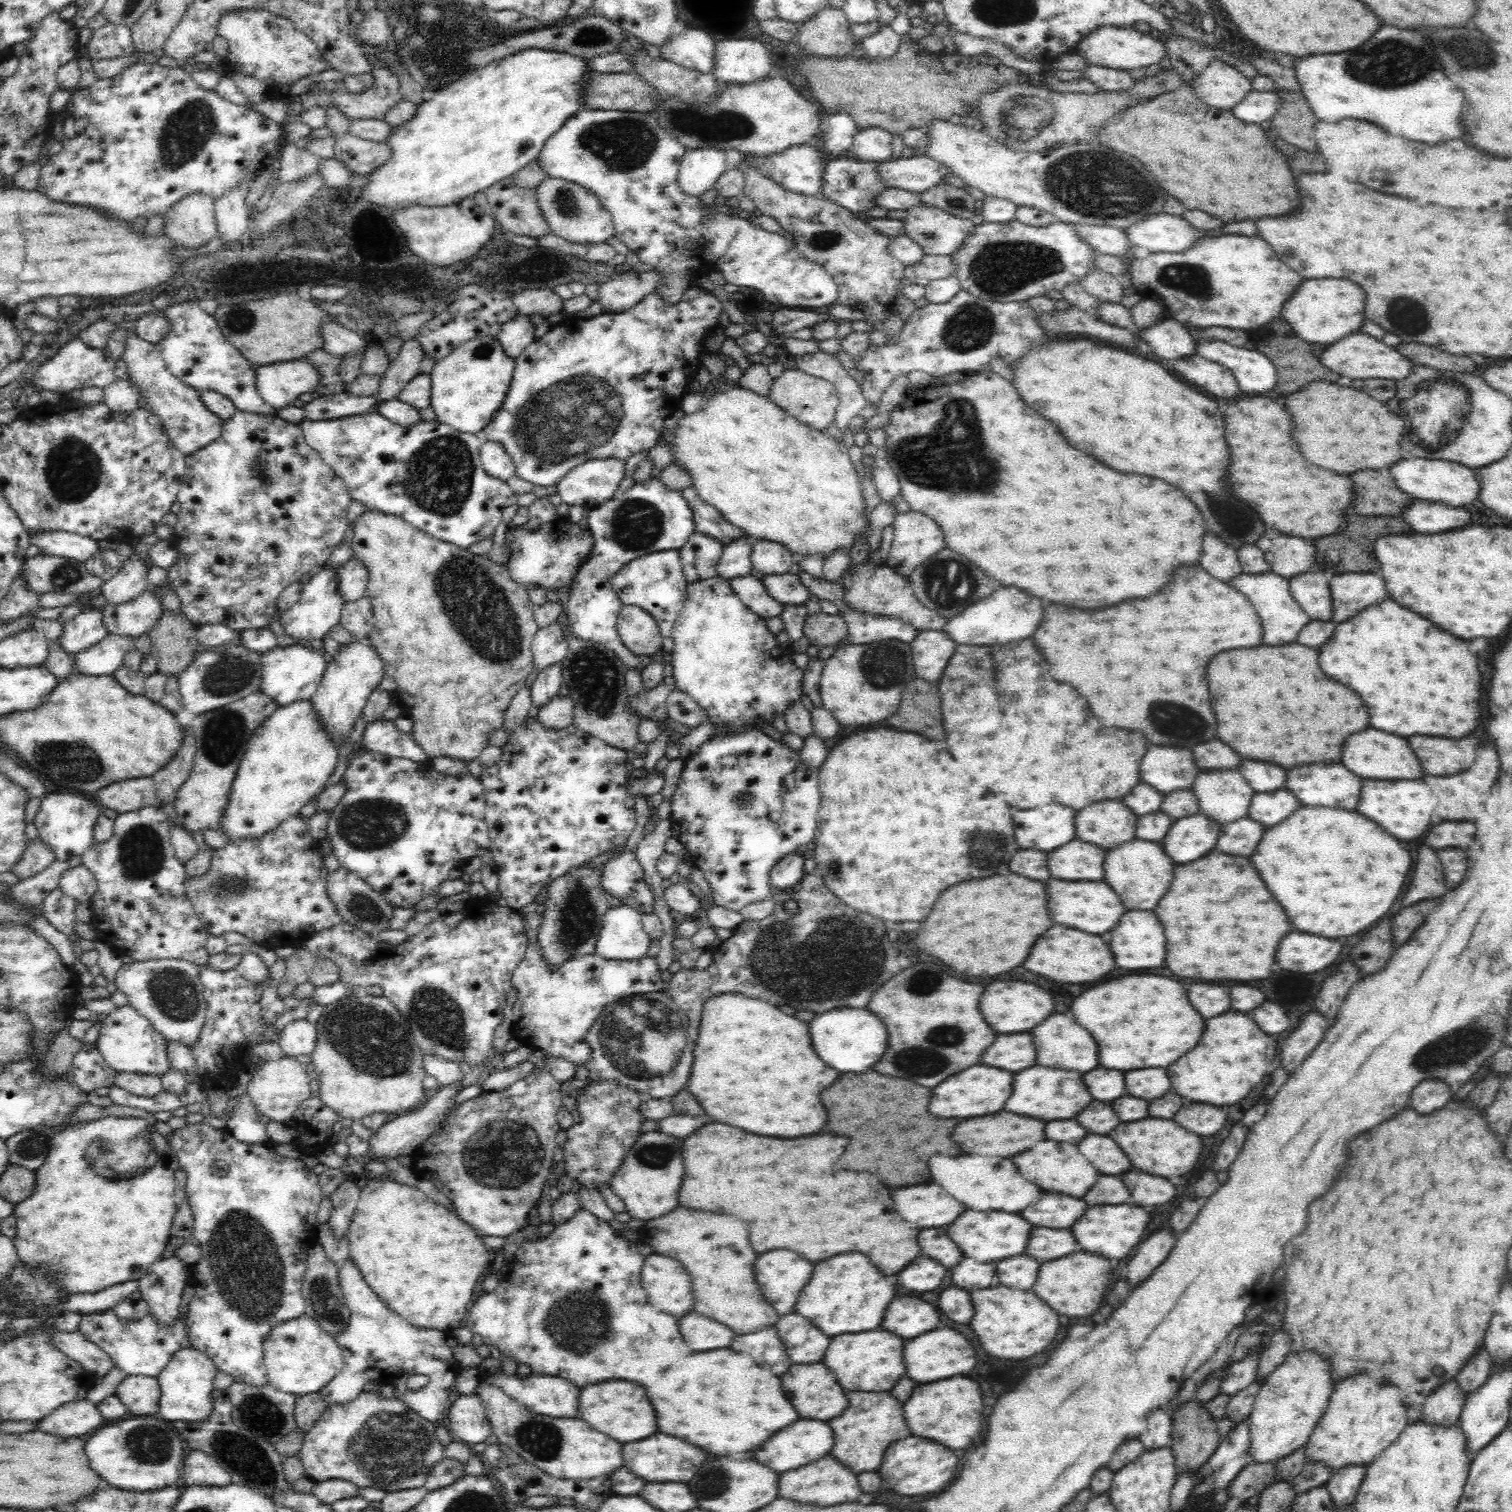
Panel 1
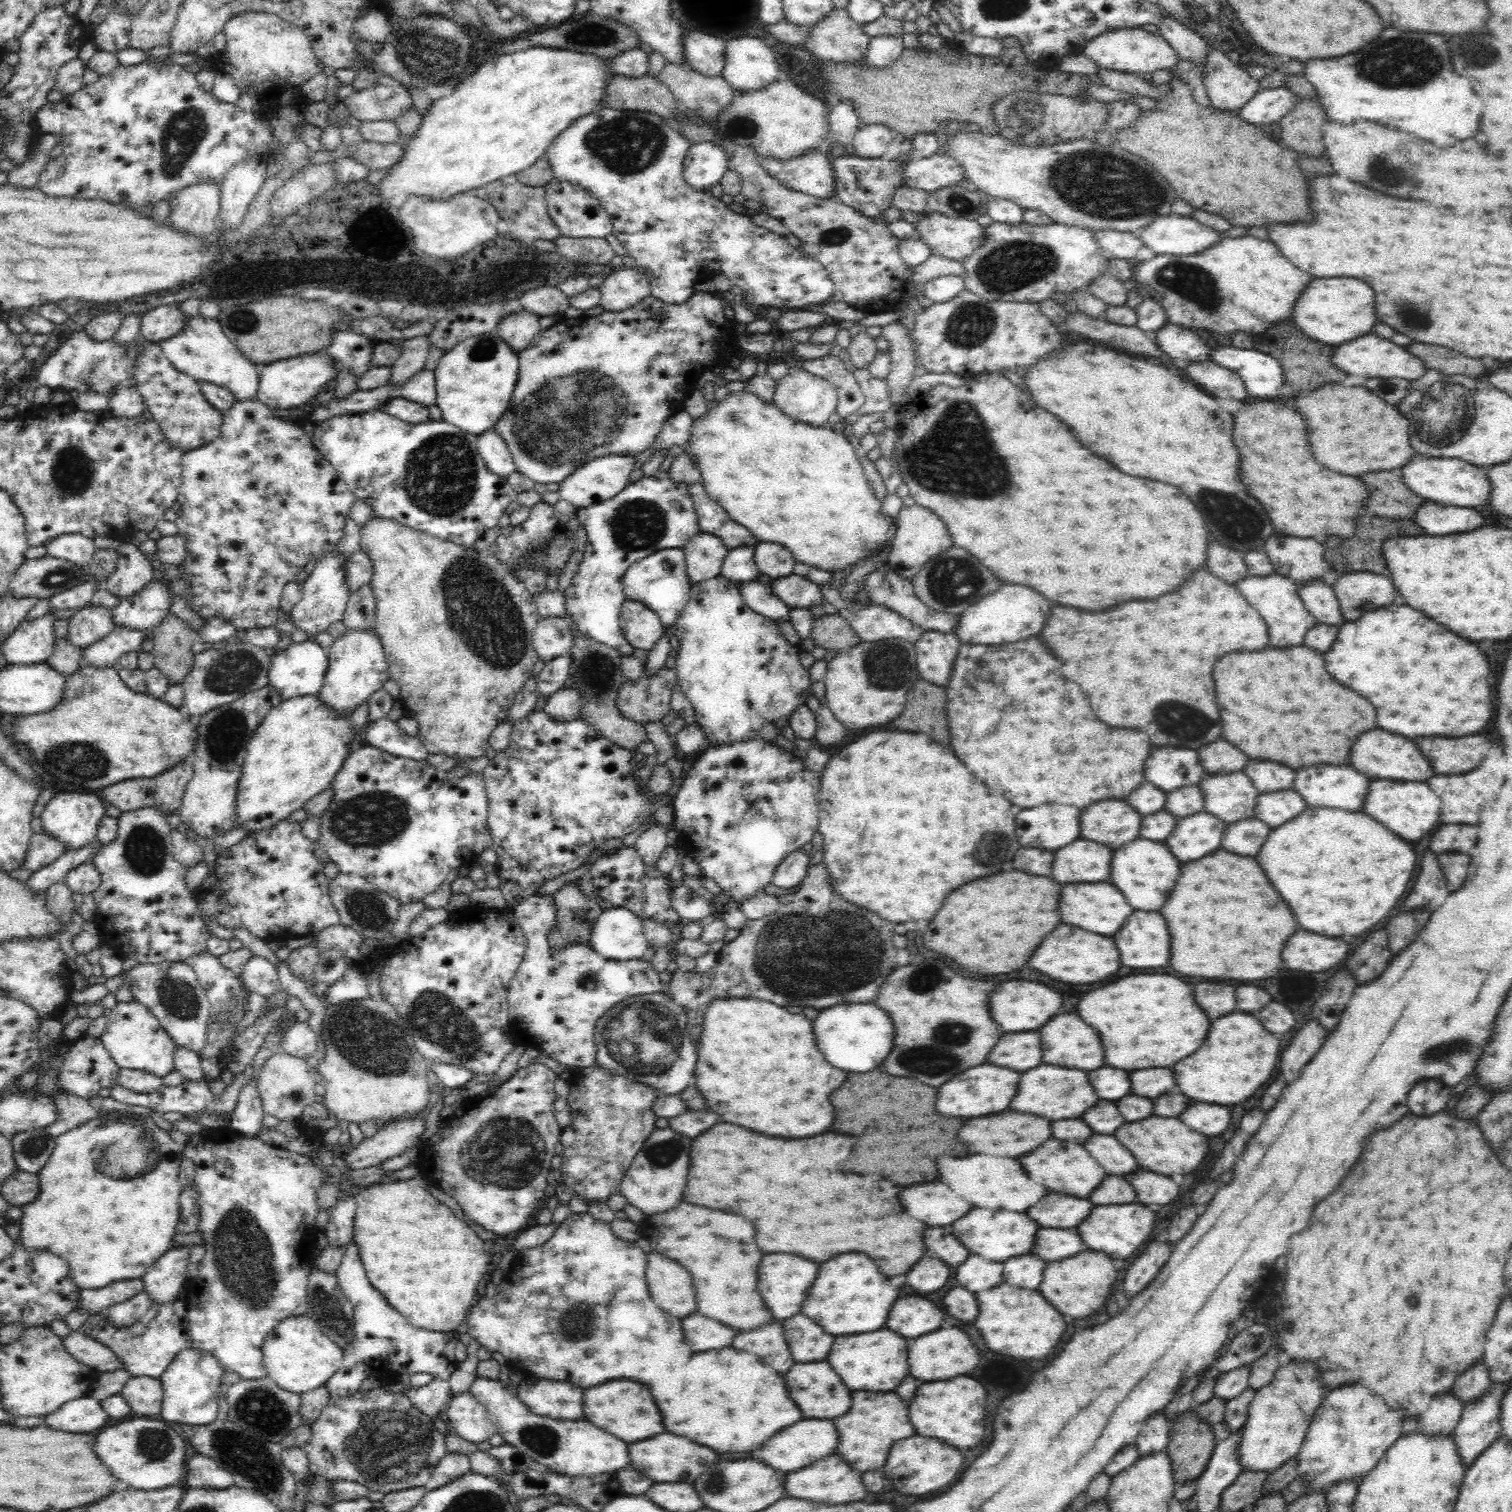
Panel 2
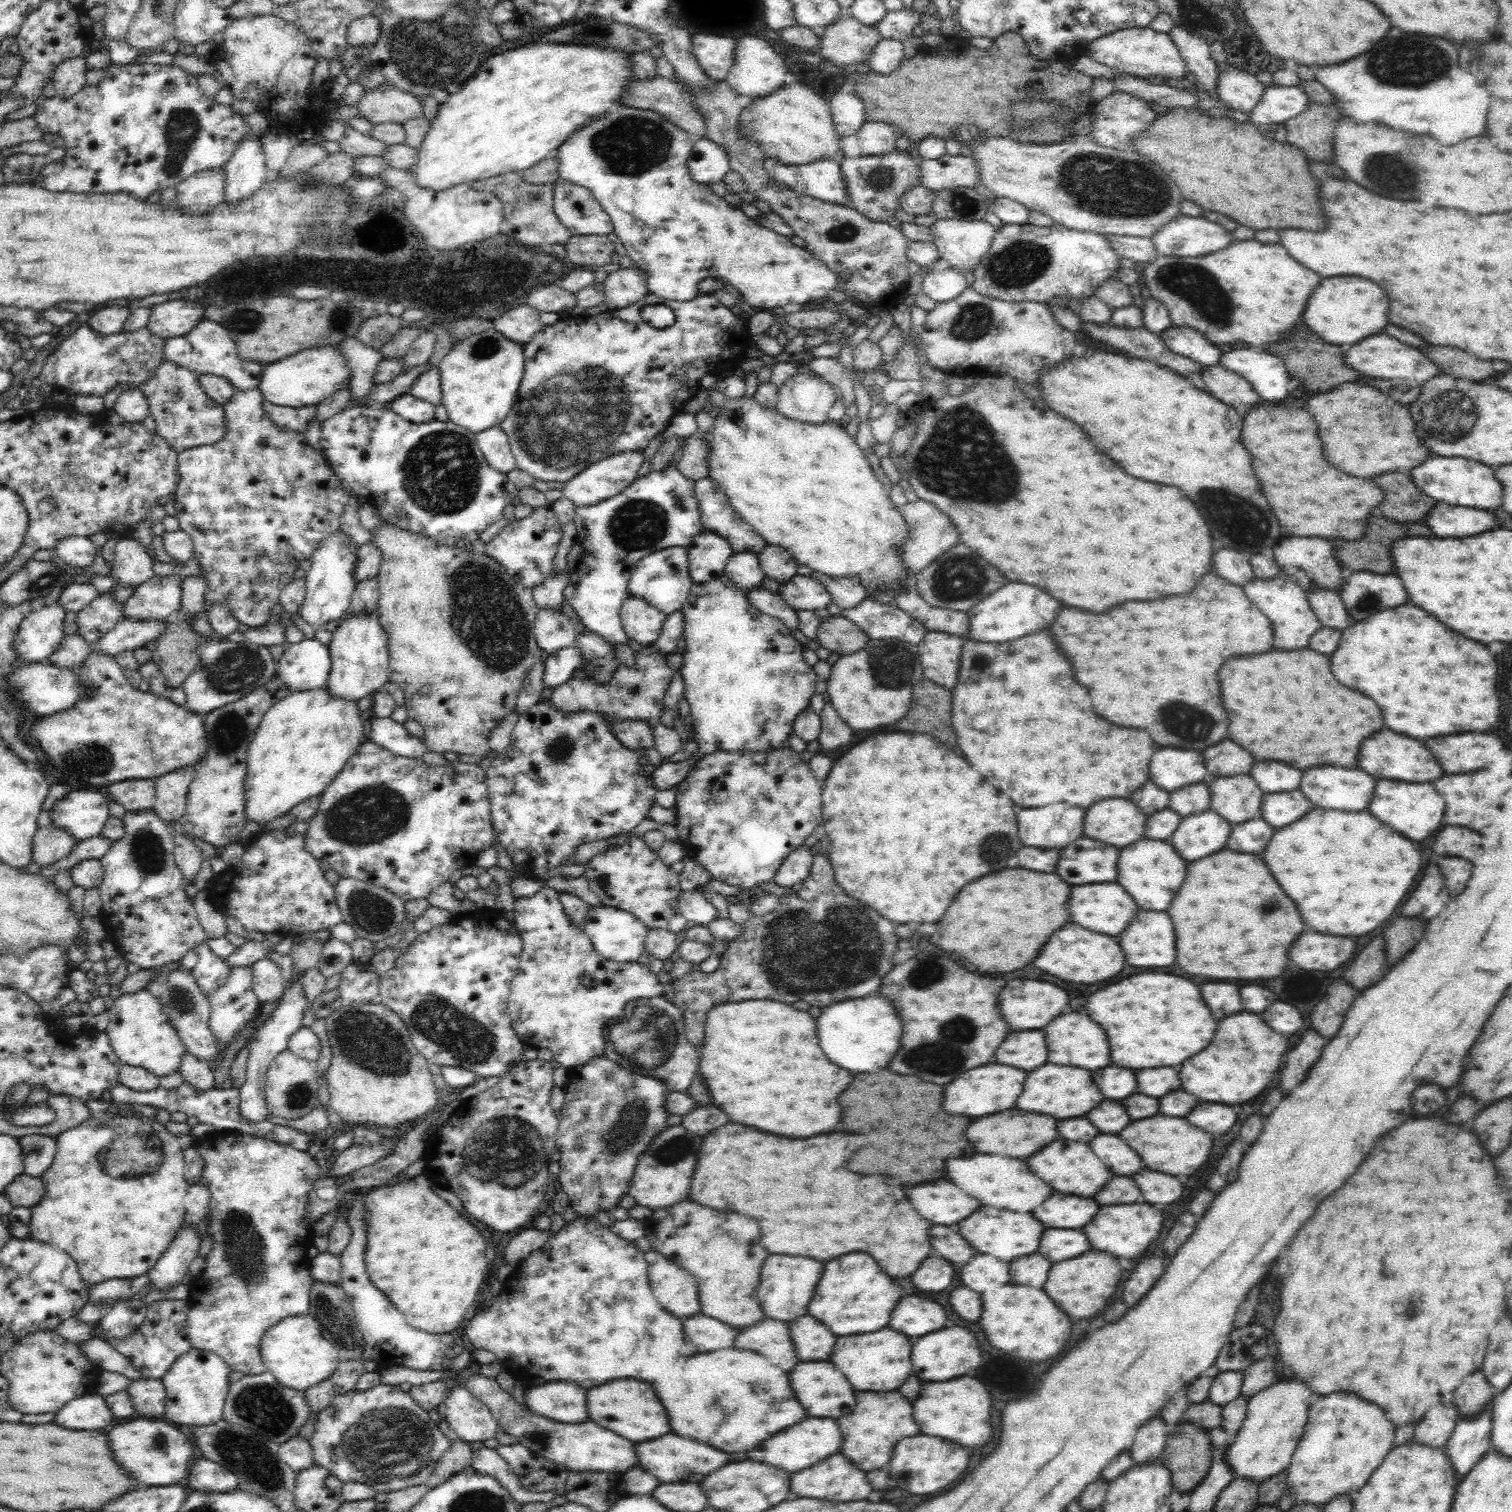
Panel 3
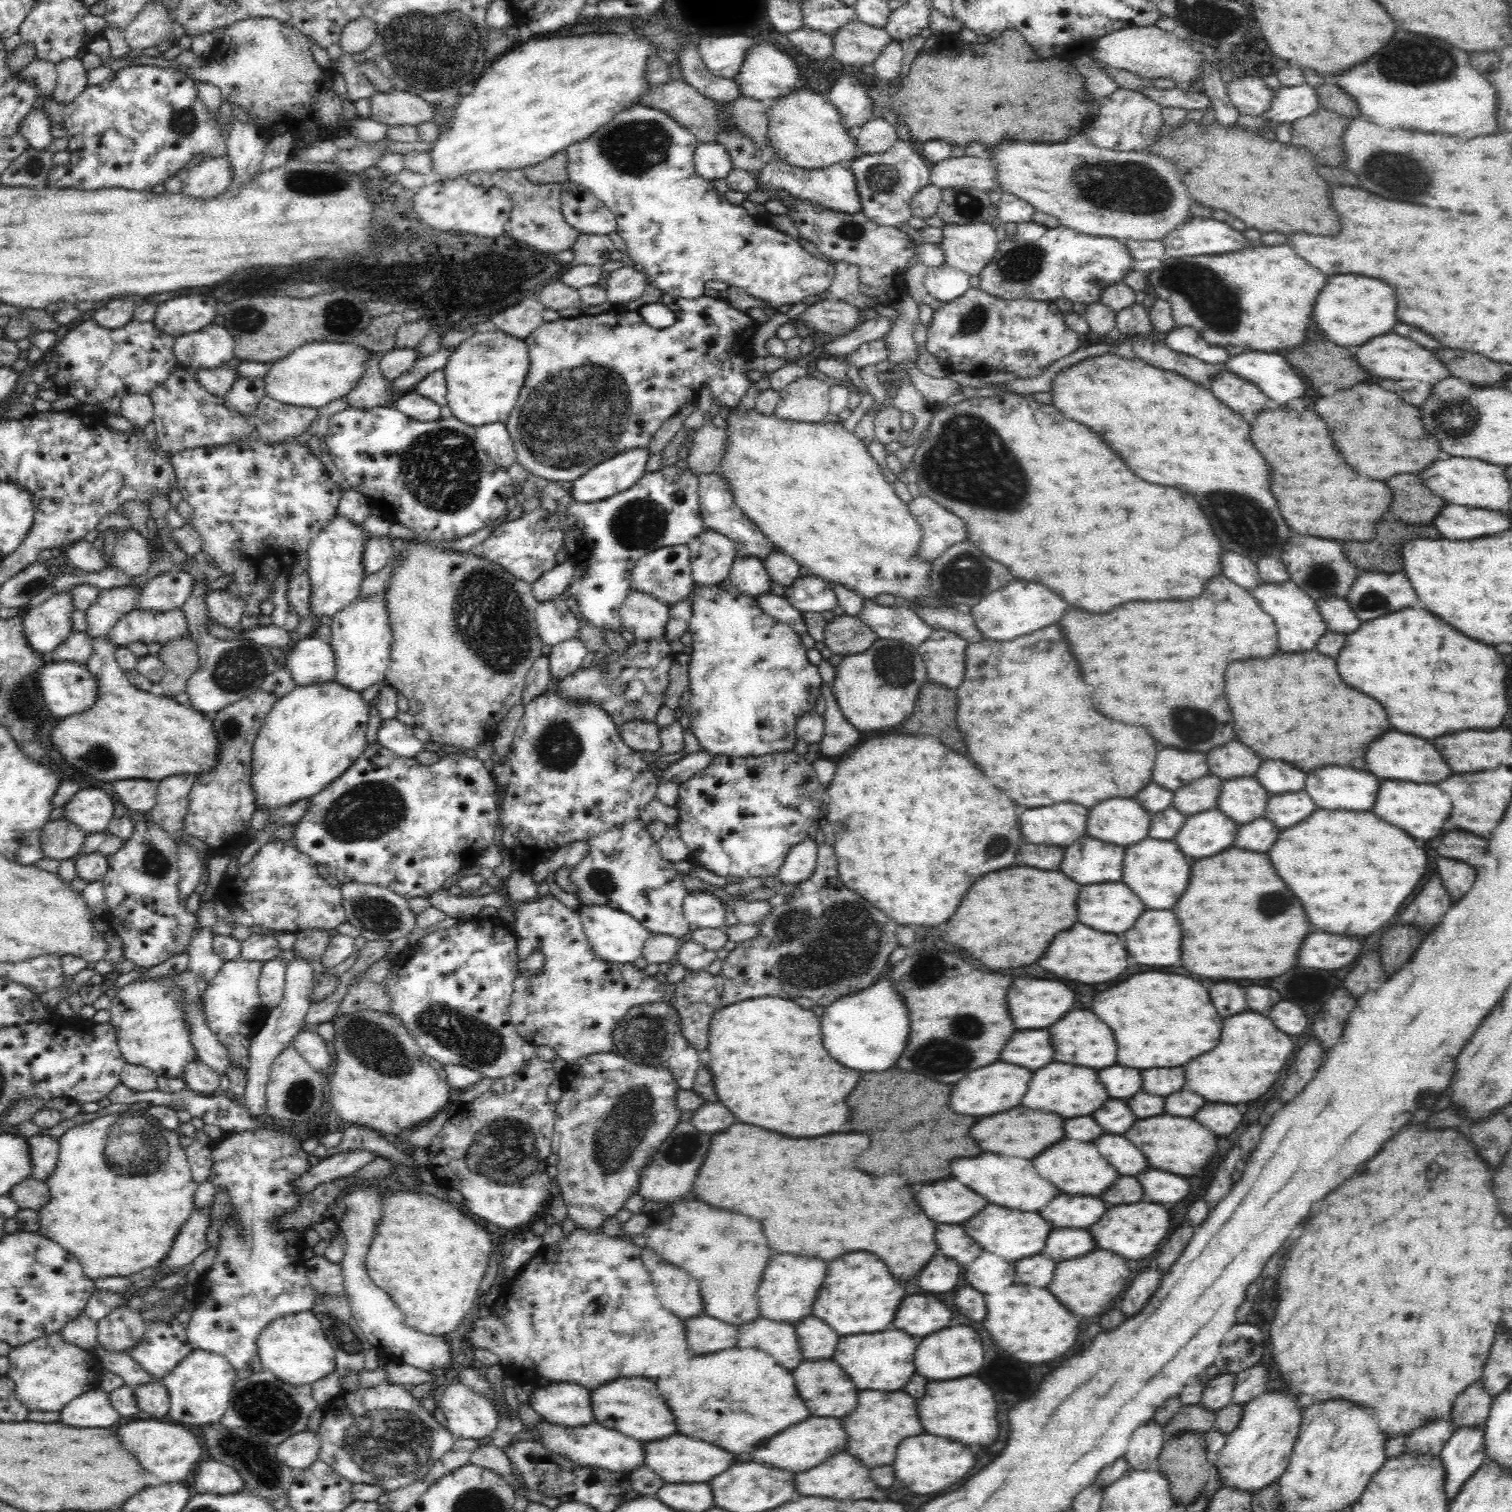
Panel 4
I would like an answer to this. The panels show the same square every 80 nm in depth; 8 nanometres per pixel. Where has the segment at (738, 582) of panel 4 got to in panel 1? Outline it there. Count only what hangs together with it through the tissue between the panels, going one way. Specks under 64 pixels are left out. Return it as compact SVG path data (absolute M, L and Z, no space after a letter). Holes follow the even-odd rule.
M734 538L723 544L722 554L716 564L717 575L723 579L748 576L753 568L750 556L753 541L747 538Z

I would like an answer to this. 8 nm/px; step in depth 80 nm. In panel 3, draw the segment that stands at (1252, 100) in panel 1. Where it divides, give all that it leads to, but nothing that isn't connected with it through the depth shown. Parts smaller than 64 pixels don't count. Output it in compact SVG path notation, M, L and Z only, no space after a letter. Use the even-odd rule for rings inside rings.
M1296 86L1265 87L1256 106L1247 113L1250 122L1265 128L1279 125L1288 118L1294 118L1308 106L1309 98L1302 88Z

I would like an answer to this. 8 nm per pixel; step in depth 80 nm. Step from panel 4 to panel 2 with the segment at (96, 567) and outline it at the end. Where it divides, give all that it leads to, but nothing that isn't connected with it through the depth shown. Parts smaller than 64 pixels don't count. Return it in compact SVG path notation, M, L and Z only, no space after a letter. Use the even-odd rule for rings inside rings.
M62 534L46 542L46 554L86 568L96 550L94 540L82 534Z

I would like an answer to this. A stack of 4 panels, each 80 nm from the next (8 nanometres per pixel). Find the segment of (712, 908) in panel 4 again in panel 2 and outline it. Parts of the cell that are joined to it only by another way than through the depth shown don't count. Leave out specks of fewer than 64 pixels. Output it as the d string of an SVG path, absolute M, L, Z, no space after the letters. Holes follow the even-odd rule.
M674 884L668 897L682 924L702 920L710 914L708 900L685 885Z

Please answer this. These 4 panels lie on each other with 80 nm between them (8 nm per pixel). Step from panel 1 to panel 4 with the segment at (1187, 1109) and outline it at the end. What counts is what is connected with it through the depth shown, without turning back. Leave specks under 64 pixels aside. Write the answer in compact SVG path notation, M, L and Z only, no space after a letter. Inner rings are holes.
M1206 1102L1204 1108L1194 1114L1194 1118L1210 1128L1214 1134L1230 1134L1240 1124L1242 1114L1234 1106Z

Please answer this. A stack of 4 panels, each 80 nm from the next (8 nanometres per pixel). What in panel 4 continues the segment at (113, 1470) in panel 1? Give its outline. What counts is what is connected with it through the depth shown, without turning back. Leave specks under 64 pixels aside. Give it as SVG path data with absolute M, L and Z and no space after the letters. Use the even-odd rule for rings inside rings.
M160 1420L130 1422L130 1424L120 1426L116 1434L120 1438L120 1444L138 1458L140 1466L164 1484L182 1482L186 1476L191 1476L200 1458L205 1456L200 1440L192 1432L174 1424L160 1422Z

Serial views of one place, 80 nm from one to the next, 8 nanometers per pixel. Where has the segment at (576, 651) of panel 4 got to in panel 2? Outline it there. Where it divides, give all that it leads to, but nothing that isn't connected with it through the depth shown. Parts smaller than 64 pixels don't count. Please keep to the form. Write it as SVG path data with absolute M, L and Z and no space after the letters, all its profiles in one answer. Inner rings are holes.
M570 653L560 655L554 660L544 663L542 672L540 672L535 680L538 697L547 700L551 694L562 688L562 684L569 678L570 664L572 664Z

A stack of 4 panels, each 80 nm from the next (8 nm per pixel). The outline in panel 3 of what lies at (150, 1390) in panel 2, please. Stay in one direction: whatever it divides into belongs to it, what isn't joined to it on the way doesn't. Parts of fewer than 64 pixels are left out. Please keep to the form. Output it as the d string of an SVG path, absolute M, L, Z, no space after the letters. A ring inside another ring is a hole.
M141 1376L130 1382L126 1390L135 1412L144 1418L156 1418L164 1414L166 1392L160 1379Z

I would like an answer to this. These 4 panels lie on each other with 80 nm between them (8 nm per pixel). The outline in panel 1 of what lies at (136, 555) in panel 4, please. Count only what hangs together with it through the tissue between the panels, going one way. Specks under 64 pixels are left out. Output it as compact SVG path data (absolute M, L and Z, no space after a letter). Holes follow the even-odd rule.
M137 556L121 559L119 573L104 581L99 593L107 603L121 605L130 602L150 587L146 576L147 569L148 567Z

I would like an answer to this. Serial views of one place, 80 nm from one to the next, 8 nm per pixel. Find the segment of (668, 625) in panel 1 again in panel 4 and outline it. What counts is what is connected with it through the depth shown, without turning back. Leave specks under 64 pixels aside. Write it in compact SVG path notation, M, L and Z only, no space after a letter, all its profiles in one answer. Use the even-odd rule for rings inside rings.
M687 545L667 546L653 550L638 559L631 572L631 590L652 596L672 608L677 602L687 600L695 585L691 571L691 554Z

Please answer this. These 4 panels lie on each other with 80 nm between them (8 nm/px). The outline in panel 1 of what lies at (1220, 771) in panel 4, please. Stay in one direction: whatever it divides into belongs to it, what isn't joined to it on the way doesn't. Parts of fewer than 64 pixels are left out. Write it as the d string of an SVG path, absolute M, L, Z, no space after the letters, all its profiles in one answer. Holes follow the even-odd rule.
M1210 740L1198 748L1192 748L1194 764L1202 770L1218 770L1218 768L1234 768L1240 764L1240 756L1222 744L1220 740Z

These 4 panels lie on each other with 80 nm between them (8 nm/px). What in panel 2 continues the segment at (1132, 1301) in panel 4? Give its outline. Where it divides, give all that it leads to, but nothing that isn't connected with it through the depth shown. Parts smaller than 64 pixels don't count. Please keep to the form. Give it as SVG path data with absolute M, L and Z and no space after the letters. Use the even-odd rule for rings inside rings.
M1154 1240L1142 1250L1142 1254L1126 1270L1124 1290L1128 1296L1138 1294L1144 1286L1148 1286L1148 1282L1152 1282L1152 1278L1158 1274L1164 1262L1170 1258L1170 1250L1172 1248L1168 1244L1162 1244L1158 1240Z

